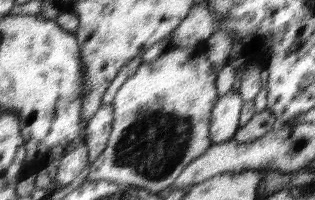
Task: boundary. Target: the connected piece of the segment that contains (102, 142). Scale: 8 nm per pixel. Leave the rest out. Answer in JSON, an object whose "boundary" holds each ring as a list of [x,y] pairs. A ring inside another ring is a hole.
{"boundary":[[[112,103],[104,105],[92,115],[90,122],[84,129],[85,144],[88,149],[88,163],[93,163],[100,153],[106,148],[112,128],[114,113]]]}

